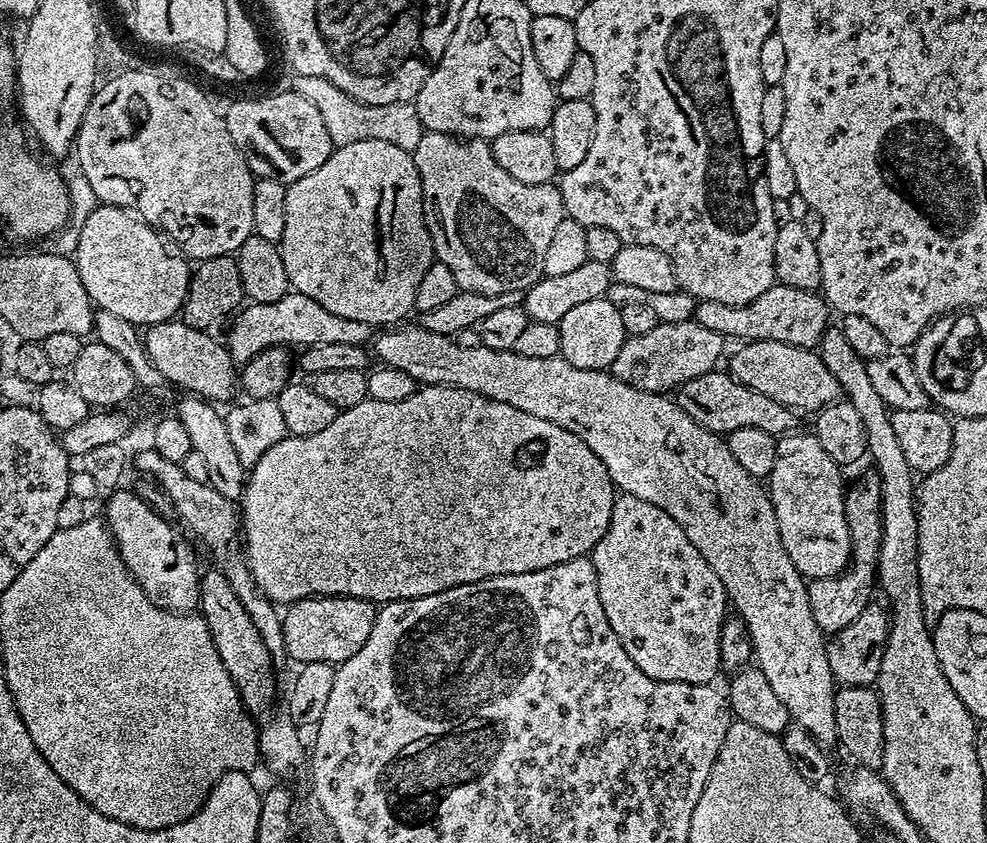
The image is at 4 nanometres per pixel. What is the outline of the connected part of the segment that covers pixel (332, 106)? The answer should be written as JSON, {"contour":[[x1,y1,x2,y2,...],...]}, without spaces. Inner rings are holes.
{"contour":[[293,75,291,79,291,91,306,98,306,102,311,102,317,108,333,141,340,144,349,144,352,140,385,140,399,148,414,150,426,131,420,124,415,103,359,104,357,100,338,90,338,86,326,82,326,78]]}

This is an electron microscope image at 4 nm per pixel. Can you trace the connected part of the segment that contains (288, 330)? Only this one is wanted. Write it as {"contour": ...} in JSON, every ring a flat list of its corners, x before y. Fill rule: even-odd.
{"contour":[[295,290,288,291,276,302,245,303,231,320,226,347,233,361,240,366,247,364,267,348,324,343,326,340,332,340,332,336,344,336,344,332,356,332,356,324,348,324,350,318,338,318,338,314,330,314,326,306,314,302,314,298,306,298,306,294]]}

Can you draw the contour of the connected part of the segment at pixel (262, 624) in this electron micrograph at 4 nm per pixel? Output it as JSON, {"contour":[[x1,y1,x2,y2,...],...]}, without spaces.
{"contour":[[150,446,145,447,145,452,137,454,136,468,142,475,149,476,147,479,163,492,169,505,172,503,173,510,180,515,179,523,189,533,192,531,208,547,208,552,212,555,213,560,211,563,220,570,227,582,230,582,239,602,242,602,242,606,264,640,272,644,281,643,283,641,281,617,278,612,275,613,273,610,276,608,275,603,256,587,248,569,248,562,244,558,242,522,238,517,237,505,222,494,218,494,218,490,214,490,214,486,210,486,207,481,190,478,182,470,180,464,170,462,170,458,162,458,162,454,158,454]]}

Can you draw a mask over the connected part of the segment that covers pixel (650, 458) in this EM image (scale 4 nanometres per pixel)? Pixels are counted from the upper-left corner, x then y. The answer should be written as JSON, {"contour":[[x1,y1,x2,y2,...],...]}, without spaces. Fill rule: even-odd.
{"contour":[[404,326,389,327,381,331,384,332,381,336,379,333,375,337,374,356,380,364,406,370,406,374,412,375,421,385,445,384,451,388,477,392,486,398,506,402,514,406,514,410,526,410,526,414,534,414,534,418,546,418,562,426,562,430,570,430,582,438,594,454,598,454,613,485,623,495,642,498,642,502,650,502,658,506,658,510,666,510,666,514,670,514,670,518,686,530,686,538,694,542,702,558,710,562,710,570,718,574,729,605,734,612,736,608,735,615,743,620,748,631,755,667,766,674,766,682,770,682,774,694,778,694,778,702,786,706,791,723,809,732,822,746,837,743,834,681,830,674,830,662,826,662,826,636,818,622,814,622,805,577,795,568,782,546,774,506,761,481,738,466,738,458,730,454,727,443,717,433,698,426,690,414,676,405,671,395,638,390,613,376,611,371,579,368,566,362,561,355,526,358,526,354,488,349,484,344,460,346,451,335,432,333,419,326,400,327]]}

